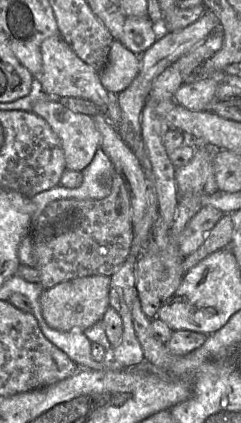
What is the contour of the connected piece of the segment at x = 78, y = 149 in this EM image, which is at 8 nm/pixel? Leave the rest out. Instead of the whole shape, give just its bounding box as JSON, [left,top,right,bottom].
[32,100,101,171]

